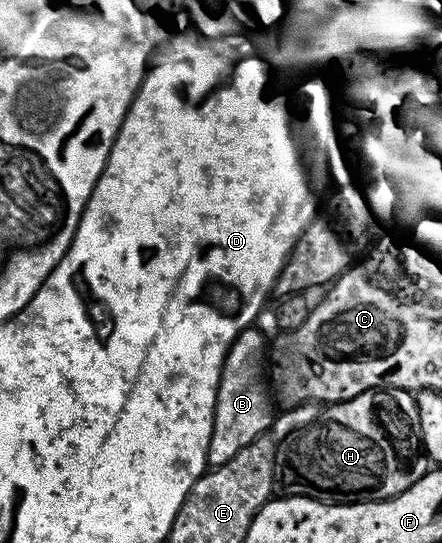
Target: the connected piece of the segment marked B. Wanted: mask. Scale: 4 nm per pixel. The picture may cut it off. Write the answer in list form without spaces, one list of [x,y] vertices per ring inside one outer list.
[[[251,326],[241,331],[224,358],[224,367],[220,371],[220,388],[216,390],[216,415],[212,419],[212,425],[218,425],[218,429],[212,429],[216,443],[214,449],[208,449],[209,464],[219,465],[237,458],[243,452],[240,451],[243,447],[250,446],[263,431],[265,434],[272,426],[274,410],[272,411],[271,405],[268,404],[268,391],[264,388],[263,377],[260,376],[260,362],[264,359],[264,339],[256,330],[255,326]]]

